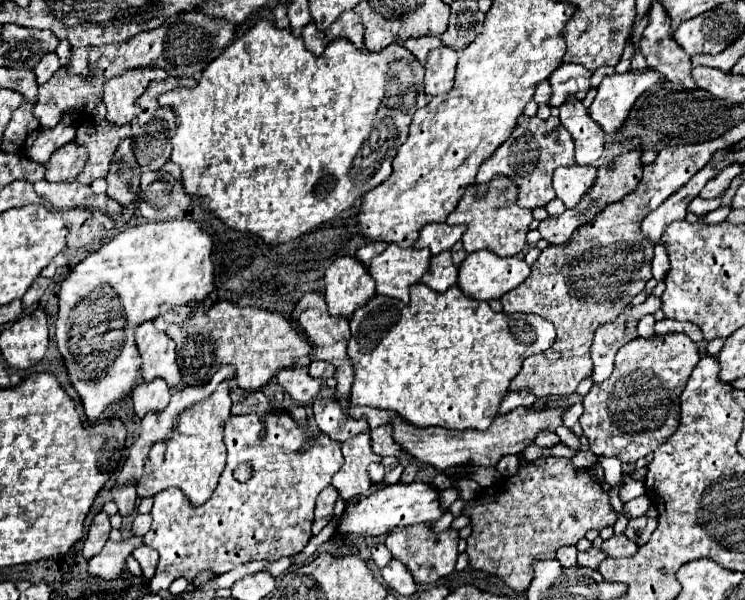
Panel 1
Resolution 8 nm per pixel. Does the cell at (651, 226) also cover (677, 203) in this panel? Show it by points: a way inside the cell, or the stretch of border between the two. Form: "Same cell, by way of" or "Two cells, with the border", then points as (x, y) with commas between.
Same cell, by way of (662, 212)

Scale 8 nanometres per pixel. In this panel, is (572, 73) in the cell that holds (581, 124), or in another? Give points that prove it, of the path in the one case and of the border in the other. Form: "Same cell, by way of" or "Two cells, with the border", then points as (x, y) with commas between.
Two cells, with the border (559, 107), (562, 106), (562, 104), (565, 104), (570, 98), (573, 97), (582, 100)

